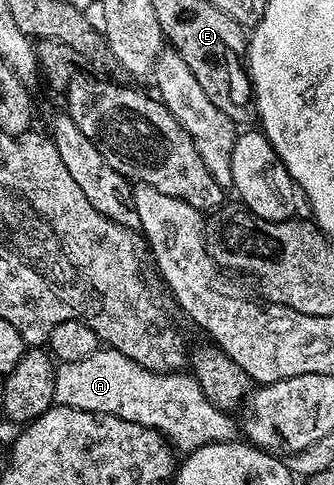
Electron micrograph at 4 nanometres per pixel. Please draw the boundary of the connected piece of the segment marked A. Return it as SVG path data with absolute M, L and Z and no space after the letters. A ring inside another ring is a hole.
M98 348L81 360L58 363L53 373L54 401L60 407L103 413L155 429L176 451L188 454L205 444L238 439L238 421L236 424L226 411L211 403L188 373L147 370L110 348Z

